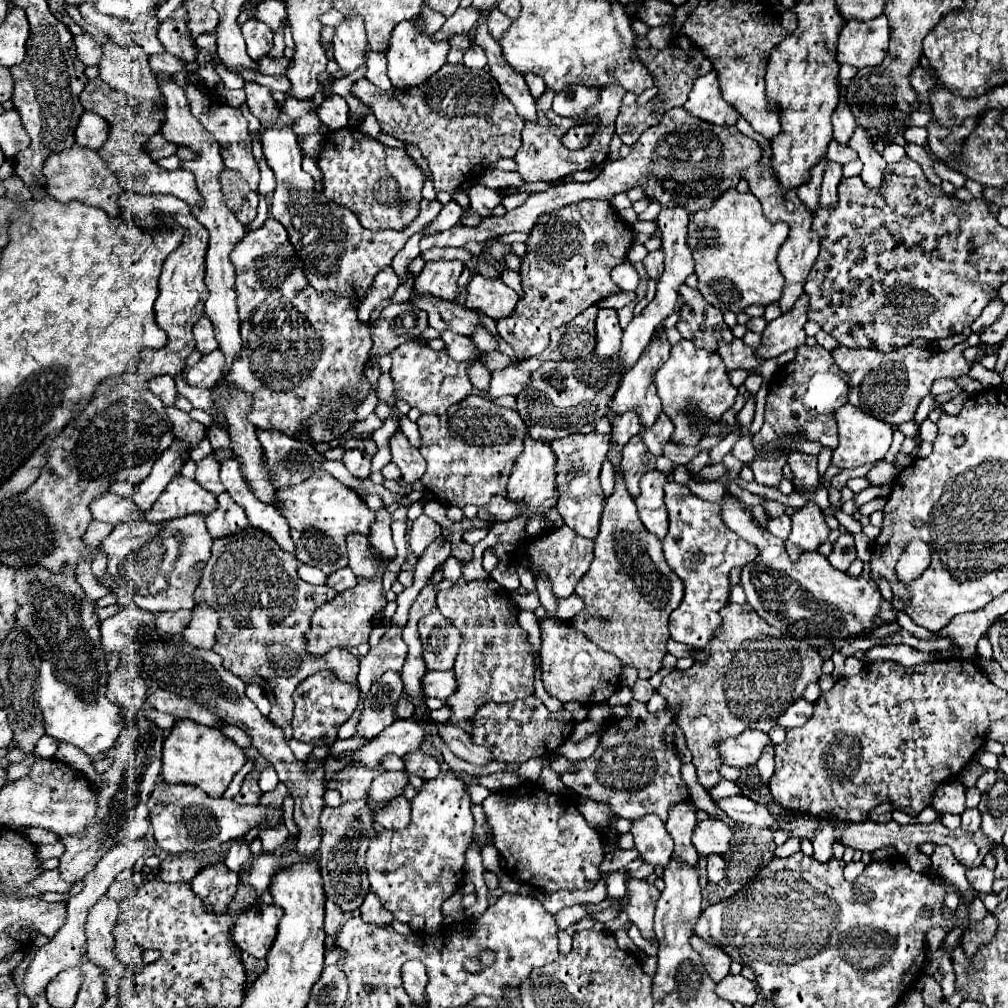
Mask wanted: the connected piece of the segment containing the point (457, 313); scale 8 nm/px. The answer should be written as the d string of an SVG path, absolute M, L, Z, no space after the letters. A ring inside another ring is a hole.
M411 289L411 299L415 299L419 309L429 313L429 325L437 331L451 329L461 335L471 335L479 325L479 317L473 315L473 311L461 307L459 303L437 299L433 295L421 297L415 289Z

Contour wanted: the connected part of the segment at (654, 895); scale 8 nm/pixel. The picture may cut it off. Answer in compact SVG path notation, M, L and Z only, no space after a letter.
M631 879L627 883L627 893L629 901L623 901L623 911L629 915L631 923L639 927L641 935L647 941L655 941L655 931L653 931L653 915L655 915L655 905L659 899L659 891L655 885L649 885L647 881Z

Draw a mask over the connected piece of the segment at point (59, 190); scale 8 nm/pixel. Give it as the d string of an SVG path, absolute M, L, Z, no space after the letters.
M73 145L67 151L51 155L43 167L43 175L47 177L45 191L53 199L57 199L61 203L81 201L85 205L93 205L93 207L103 209L109 217L119 217L121 211L117 205L117 197L121 193L121 185L119 185L117 177L113 175L113 171L107 167L107 163L103 163L103 159L97 151Z

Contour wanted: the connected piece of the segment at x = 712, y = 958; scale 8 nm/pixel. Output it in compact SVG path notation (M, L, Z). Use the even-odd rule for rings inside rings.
M699 935L691 937L691 947L701 955L703 965L707 967L707 973L711 975L711 979L715 983L719 983L725 975L729 975L729 967L731 967L733 959L723 951L723 947L707 943Z

